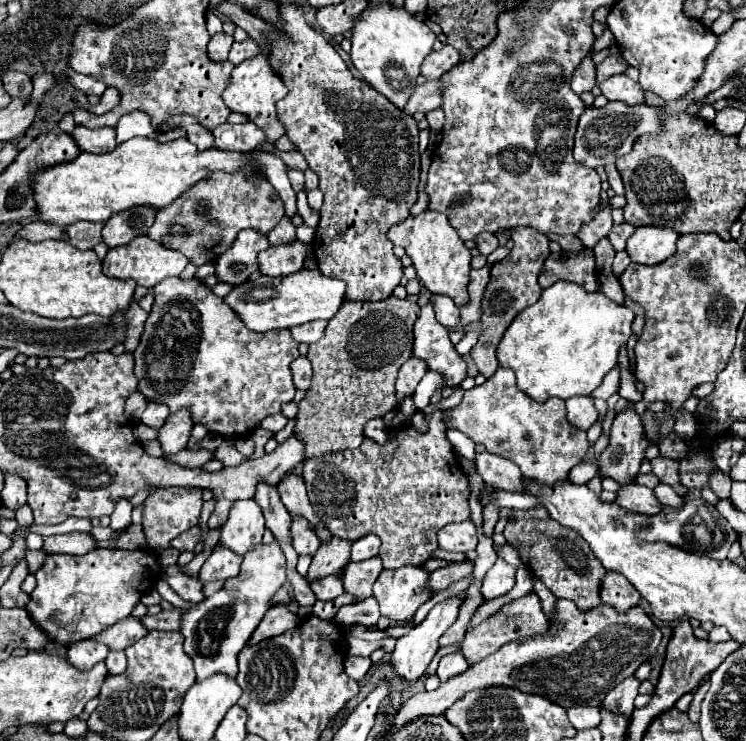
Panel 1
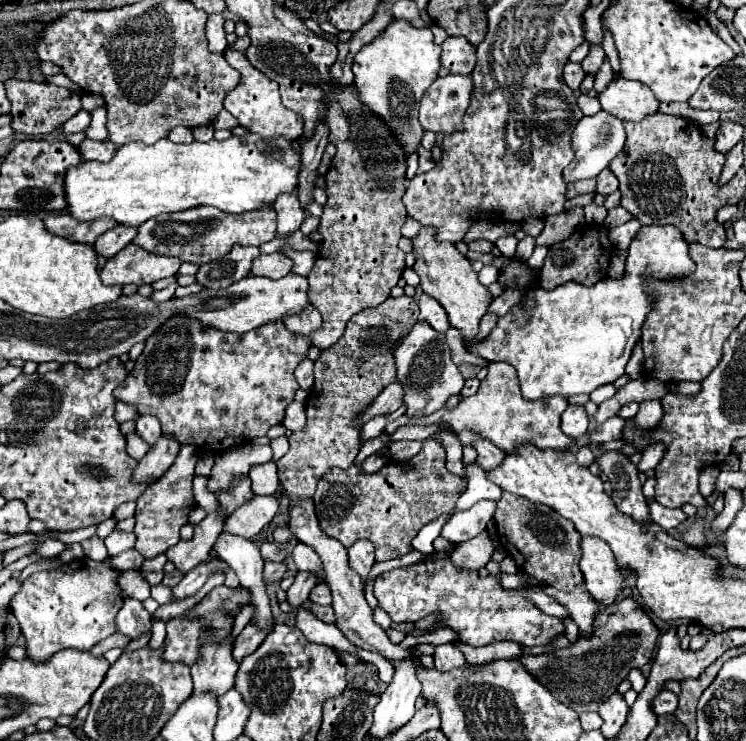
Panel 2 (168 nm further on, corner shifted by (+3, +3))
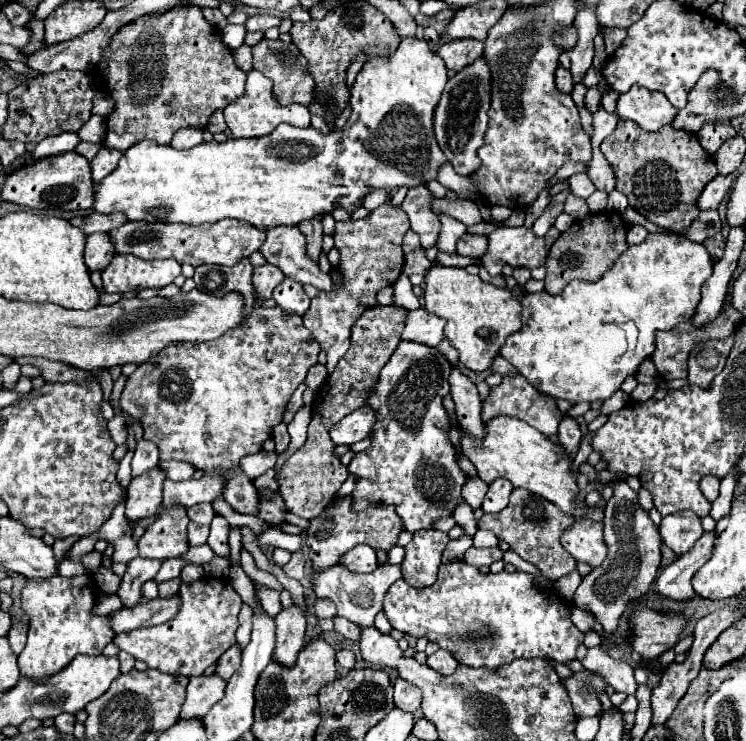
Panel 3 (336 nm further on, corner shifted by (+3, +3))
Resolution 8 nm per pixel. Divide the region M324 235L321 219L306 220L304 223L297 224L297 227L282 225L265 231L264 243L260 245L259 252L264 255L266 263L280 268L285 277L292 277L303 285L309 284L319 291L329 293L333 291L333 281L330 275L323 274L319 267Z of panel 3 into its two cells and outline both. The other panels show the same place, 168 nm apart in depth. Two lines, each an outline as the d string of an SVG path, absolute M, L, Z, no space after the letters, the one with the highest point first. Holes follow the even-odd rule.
M321 219L306 220L304 223L297 224L297 227L304 234L307 242L305 244L305 255L308 256L308 259L312 260L312 263L319 264L320 256L323 253L322 237L325 235Z
M285 225L265 231L264 243L259 252L266 263L273 264L284 273L303 285L309 284L322 292L333 291L333 281L329 274L320 271L319 264L312 263L305 255L306 240L298 227Z

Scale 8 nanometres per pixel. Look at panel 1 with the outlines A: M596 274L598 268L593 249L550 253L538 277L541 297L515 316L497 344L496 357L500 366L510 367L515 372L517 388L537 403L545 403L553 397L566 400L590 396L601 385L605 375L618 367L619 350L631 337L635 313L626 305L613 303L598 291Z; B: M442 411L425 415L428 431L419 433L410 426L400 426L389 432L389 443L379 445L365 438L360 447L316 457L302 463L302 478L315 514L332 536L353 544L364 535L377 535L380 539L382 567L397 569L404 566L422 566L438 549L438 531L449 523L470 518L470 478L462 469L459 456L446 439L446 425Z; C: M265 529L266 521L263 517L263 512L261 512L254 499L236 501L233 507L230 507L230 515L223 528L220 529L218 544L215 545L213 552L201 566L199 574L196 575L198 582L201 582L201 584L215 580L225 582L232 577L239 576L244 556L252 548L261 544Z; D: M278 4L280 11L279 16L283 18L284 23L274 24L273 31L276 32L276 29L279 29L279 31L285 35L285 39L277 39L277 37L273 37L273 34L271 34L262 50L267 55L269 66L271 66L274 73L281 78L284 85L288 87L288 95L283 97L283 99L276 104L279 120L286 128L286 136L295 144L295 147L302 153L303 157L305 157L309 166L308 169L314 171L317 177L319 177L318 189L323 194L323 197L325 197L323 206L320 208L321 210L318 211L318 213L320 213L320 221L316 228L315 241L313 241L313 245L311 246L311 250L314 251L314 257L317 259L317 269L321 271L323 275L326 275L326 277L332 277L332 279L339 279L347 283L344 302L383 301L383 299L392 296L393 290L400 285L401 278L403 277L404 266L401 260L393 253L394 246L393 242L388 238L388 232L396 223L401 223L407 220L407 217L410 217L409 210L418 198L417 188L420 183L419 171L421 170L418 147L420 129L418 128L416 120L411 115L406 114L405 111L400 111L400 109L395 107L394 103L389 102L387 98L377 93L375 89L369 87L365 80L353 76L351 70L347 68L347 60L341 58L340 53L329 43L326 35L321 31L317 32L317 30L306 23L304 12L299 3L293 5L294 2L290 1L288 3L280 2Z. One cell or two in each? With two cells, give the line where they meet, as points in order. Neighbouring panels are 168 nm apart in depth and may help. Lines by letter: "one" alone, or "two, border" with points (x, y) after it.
A: two, border (542, 290), (557, 280), (569, 280), (582, 286), (589, 292), (597, 290)
B: one
C: two, border (215, 548), (217, 546), (225, 546), (242, 558)
D: one

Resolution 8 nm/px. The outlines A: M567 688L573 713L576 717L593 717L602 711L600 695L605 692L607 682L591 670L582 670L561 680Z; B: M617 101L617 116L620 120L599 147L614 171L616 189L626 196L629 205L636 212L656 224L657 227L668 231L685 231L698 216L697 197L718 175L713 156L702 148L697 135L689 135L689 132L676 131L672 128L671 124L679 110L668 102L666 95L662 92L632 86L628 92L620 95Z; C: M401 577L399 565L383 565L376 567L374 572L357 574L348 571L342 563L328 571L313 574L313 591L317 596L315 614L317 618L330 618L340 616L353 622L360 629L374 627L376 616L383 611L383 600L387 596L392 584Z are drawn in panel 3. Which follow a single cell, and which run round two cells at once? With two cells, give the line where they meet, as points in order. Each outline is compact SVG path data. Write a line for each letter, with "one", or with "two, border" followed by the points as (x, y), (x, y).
A: one
B: two, border (620, 120), (623, 117), (632, 119), (646, 131), (655, 131), (662, 126), (670, 125)
C: two, border (317, 598), (327, 598), (335, 606), (337, 614)

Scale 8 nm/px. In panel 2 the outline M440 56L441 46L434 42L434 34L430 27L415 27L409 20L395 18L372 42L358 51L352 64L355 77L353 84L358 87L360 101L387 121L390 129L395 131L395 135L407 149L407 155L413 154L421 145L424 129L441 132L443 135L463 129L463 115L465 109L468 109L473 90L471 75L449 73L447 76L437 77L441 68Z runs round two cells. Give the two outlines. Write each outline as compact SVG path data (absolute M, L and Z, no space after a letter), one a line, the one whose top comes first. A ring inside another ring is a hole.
M395 18L372 42L358 51L352 64L355 77L353 84L358 87L360 101L381 119L387 121L390 129L395 131L395 135L407 149L407 155L413 154L421 145L424 128L418 120L420 101L432 81L436 80L437 72L441 68L440 56L441 46L434 42L434 34L430 27L415 27L409 20Z
M471 75L436 77L422 95L418 120L425 130L451 134L463 129L463 115L473 90Z

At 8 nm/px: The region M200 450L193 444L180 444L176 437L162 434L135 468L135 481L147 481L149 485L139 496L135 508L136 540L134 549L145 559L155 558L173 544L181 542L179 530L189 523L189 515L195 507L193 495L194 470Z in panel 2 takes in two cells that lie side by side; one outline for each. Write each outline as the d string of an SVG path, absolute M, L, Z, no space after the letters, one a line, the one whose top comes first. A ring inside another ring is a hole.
M162 434L155 444L151 445L146 455L139 460L135 468L134 480L145 480L149 483L159 480L172 467L180 448L180 441L176 440L176 437Z
M182 444L172 467L154 483L144 489L135 508L136 526L133 530L136 540L134 549L145 559L155 558L173 544L181 542L179 530L189 523L189 515L195 507L193 495L194 470L200 450L193 444Z

